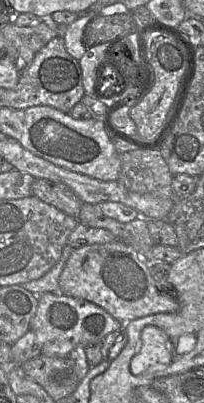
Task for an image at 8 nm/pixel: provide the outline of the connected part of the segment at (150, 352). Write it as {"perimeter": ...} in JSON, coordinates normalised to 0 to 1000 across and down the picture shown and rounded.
{"perimeter":[[[725,806],[691,821],[691,851],[637,896],[637,921],[686,931],[770,903],[828,903],[853,883],[853,861],[819,829],[784,814]]]}

